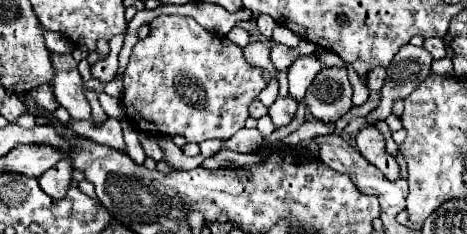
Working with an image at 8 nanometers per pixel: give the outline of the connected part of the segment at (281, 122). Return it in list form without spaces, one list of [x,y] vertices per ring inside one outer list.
[[[289,96],[287,98],[277,98],[275,104],[269,108],[269,116],[271,116],[275,128],[287,126],[295,118],[295,112],[297,112],[297,102],[291,100]]]

